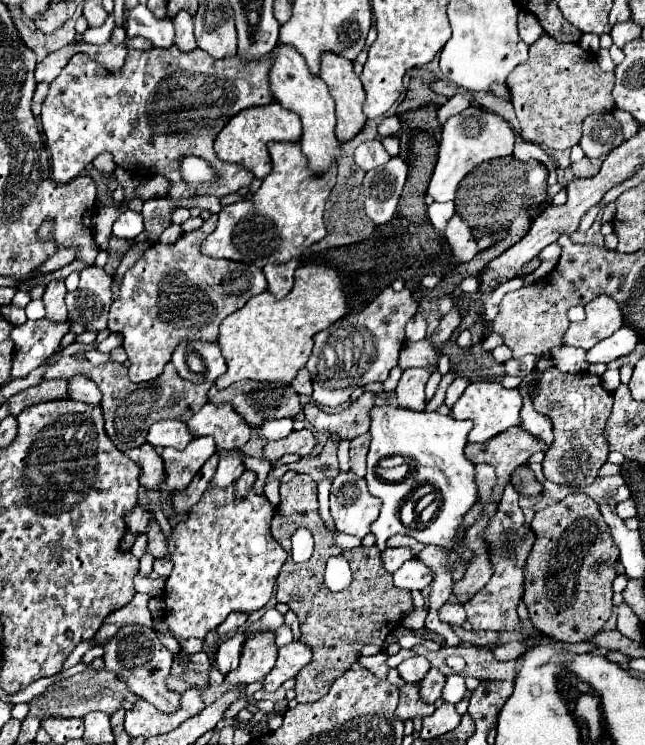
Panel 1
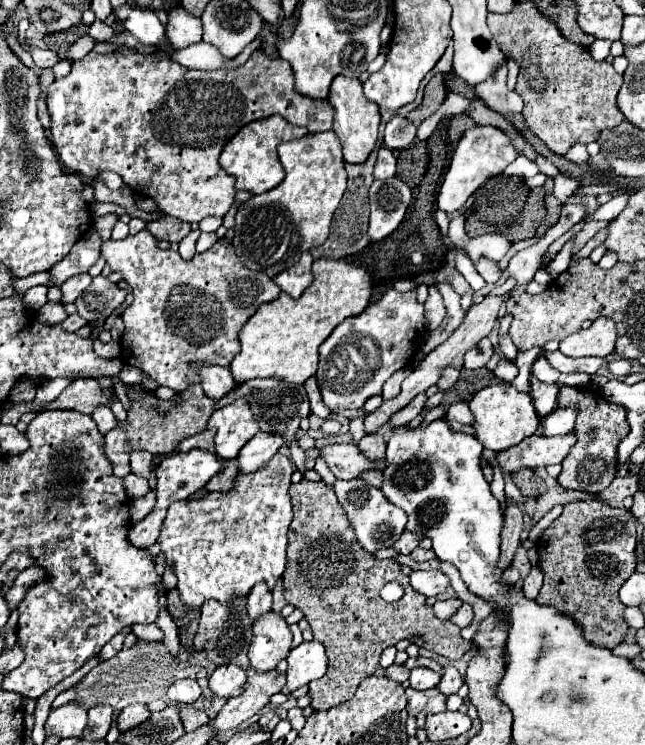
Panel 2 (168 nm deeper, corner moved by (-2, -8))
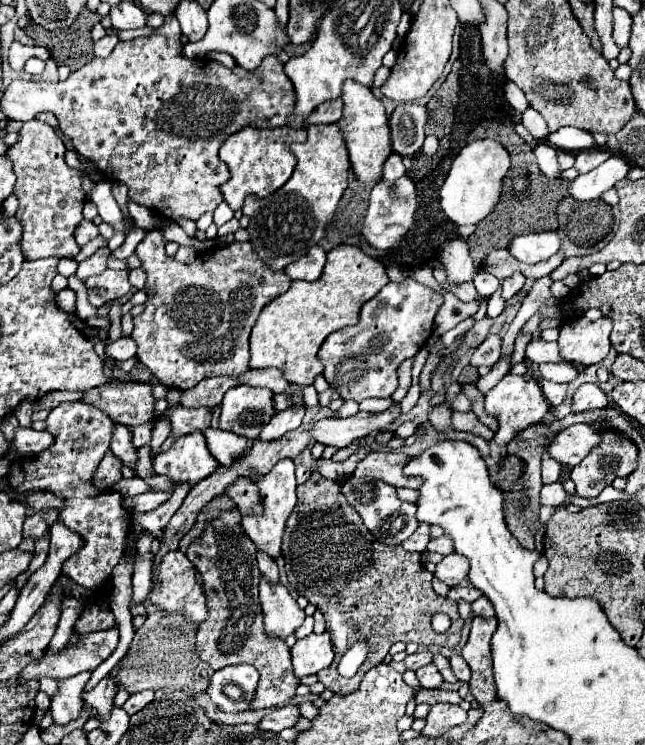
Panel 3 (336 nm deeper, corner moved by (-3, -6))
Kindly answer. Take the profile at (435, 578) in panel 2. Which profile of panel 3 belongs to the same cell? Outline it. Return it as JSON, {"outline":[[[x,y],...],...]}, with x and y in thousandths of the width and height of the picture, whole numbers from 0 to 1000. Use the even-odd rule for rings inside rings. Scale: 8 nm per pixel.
{"outline":[[[695,744],[685,749],[685,754],[676,757],[673,773],[679,773],[695,787],[710,787],[726,773],[726,765],[729,765],[729,754],[722,752],[722,746]]]}

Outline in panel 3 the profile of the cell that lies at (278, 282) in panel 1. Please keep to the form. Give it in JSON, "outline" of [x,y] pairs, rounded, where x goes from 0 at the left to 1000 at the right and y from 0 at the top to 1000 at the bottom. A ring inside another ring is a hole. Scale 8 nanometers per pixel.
{"outline":[[[487,330],[487,333],[481,333],[481,341],[474,341],[465,349],[447,354],[440,365],[453,376],[478,376],[478,379],[484,379],[484,376],[496,373],[502,354],[505,354],[505,338],[502,338],[502,333]]]}

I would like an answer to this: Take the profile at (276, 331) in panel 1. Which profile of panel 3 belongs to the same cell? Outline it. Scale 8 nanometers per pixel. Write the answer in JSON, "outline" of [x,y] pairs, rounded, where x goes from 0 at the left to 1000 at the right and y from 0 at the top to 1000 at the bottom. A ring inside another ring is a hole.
{"outline":[[[521,330],[509,338],[509,352],[490,379],[453,379],[447,392],[406,413],[388,448],[388,494],[431,494],[453,515],[484,515],[502,499],[493,470],[505,451],[552,435],[561,408],[580,400],[598,379],[595,354],[561,338],[558,330]]]}

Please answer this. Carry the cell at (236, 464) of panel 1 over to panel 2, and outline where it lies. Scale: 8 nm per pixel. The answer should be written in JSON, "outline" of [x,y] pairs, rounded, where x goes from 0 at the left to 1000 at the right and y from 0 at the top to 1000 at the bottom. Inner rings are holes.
{"outline":[[[402,580],[392,591],[383,593],[380,601],[374,601],[374,609],[367,612],[371,617],[371,634],[374,636],[389,636],[411,626],[429,609],[429,604],[439,599],[439,591],[423,585],[423,583],[408,583]]]}

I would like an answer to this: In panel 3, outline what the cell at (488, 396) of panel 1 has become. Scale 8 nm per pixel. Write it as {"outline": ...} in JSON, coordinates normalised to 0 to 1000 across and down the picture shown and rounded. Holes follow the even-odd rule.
{"outline":[[[784,502],[757,529],[753,529],[753,553],[772,558],[772,580],[766,583],[766,593],[769,596],[788,596],[800,583],[806,583],[809,577],[816,577],[819,572],[840,566],[843,556],[853,550],[850,537],[843,534],[837,515],[825,507],[825,510],[812,510],[812,505],[800,505],[800,502]]]}

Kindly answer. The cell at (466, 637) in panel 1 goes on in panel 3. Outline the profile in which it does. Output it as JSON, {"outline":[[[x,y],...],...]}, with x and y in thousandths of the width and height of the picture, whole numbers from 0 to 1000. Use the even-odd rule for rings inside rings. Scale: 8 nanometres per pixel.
{"outline":[[[484,634],[484,639],[462,652],[462,677],[443,701],[437,746],[450,784],[465,800],[502,821],[521,883],[512,897],[493,902],[493,910],[521,932],[555,926],[564,905],[595,886],[611,862],[704,870],[713,859],[719,832],[710,824],[710,813],[704,805],[673,795],[673,773],[657,762],[654,744],[629,741],[623,730],[602,733],[580,725],[555,687],[530,666],[527,650],[505,644],[493,634]],[[676,821],[691,821],[701,830],[701,840],[691,851],[676,851],[667,840],[667,830]],[[555,859],[571,862],[571,883],[549,910],[530,910],[521,894],[530,878]]]}

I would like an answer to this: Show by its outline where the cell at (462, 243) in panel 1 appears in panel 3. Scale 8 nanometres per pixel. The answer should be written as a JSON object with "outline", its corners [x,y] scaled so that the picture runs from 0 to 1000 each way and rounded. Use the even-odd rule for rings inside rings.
{"outline":[[[716,379],[716,381],[691,381],[691,389],[707,395],[716,405],[732,405],[738,400],[738,387],[735,379]]]}

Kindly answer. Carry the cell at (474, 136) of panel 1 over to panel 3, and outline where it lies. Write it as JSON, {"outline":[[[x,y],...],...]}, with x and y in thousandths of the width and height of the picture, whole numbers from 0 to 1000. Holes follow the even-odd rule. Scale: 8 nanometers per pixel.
{"outline":[[[738,188],[713,201],[682,255],[682,274],[704,301],[741,301],[775,271],[778,244],[791,228],[791,207],[769,188]]]}

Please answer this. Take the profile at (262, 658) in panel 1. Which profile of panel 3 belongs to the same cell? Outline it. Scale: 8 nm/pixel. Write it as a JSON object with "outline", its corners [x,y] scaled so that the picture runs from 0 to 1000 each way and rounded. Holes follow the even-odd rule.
{"outline":[[[409,773],[403,776],[403,811],[409,819],[412,848],[443,856],[453,851],[474,830],[471,819],[450,800],[447,789],[431,784],[419,784]]]}

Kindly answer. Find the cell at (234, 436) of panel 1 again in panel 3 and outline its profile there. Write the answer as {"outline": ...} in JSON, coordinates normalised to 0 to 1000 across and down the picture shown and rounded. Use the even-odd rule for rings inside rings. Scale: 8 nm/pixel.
{"outline":[[[369,518],[347,529],[341,574],[378,588],[400,588],[406,572],[425,558],[425,526],[400,518]]]}

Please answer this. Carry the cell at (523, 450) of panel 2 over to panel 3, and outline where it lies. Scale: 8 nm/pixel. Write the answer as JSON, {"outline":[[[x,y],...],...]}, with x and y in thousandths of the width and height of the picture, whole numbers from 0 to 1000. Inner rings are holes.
{"outline":[[[890,569],[874,574],[859,593],[850,596],[850,607],[868,623],[881,623],[890,628],[905,617],[921,599],[930,596],[930,583],[912,569]]]}

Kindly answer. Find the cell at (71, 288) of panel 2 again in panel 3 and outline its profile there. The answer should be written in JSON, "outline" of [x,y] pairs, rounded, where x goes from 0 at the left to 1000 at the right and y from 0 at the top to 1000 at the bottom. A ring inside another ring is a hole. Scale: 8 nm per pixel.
{"outline":[[[161,328],[161,330],[152,333],[136,349],[130,349],[130,352],[121,354],[118,370],[121,370],[124,376],[133,376],[133,373],[140,373],[140,370],[146,370],[146,368],[161,365],[167,344],[171,344],[171,333],[167,333],[167,328]]]}

